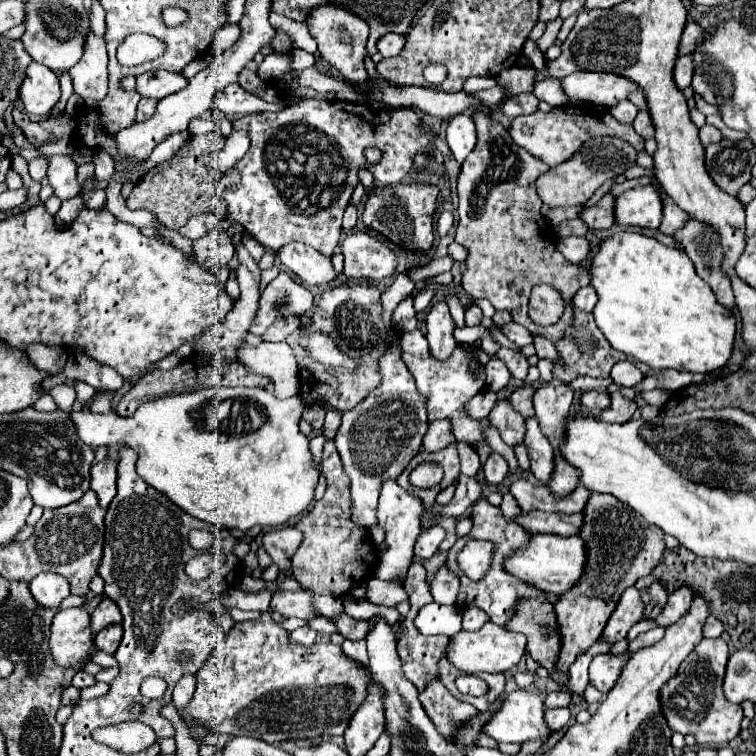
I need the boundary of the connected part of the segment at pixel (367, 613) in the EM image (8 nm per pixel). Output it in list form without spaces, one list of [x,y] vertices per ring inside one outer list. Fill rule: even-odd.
[[[343,596],[343,604],[345,604],[345,612],[353,618],[361,618],[361,620],[369,620],[373,614],[383,614],[383,618],[387,616],[389,622],[395,622],[399,616],[397,610],[393,608],[387,608],[387,606],[375,606],[375,604],[369,604],[367,600],[355,600],[351,596]]]

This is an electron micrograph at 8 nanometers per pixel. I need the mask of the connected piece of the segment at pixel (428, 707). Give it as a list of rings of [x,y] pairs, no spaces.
[[[433,680],[427,686],[427,690],[419,694],[419,700],[421,700],[427,716],[435,724],[435,728],[447,740],[453,738],[453,734],[457,732],[457,728],[461,724],[465,724],[471,716],[477,714],[477,710],[471,704],[461,702],[455,696],[451,696],[451,692],[439,680]]]

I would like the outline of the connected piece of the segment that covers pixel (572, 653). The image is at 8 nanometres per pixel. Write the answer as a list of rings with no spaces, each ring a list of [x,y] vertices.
[[[591,494],[583,510],[579,536],[587,542],[587,570],[583,578],[555,602],[561,632],[561,656],[557,666],[561,672],[567,672],[573,660],[599,640],[623,590],[651,574],[665,550],[663,530],[649,524],[641,514],[611,494]]]

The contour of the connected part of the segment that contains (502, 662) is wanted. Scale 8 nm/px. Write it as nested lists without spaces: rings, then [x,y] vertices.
[[[487,622],[481,630],[477,632],[467,632],[461,630],[457,638],[449,638],[445,658],[465,674],[477,674],[477,672],[507,672],[513,668],[525,654],[525,636],[509,632],[501,626],[495,626],[493,622]]]

